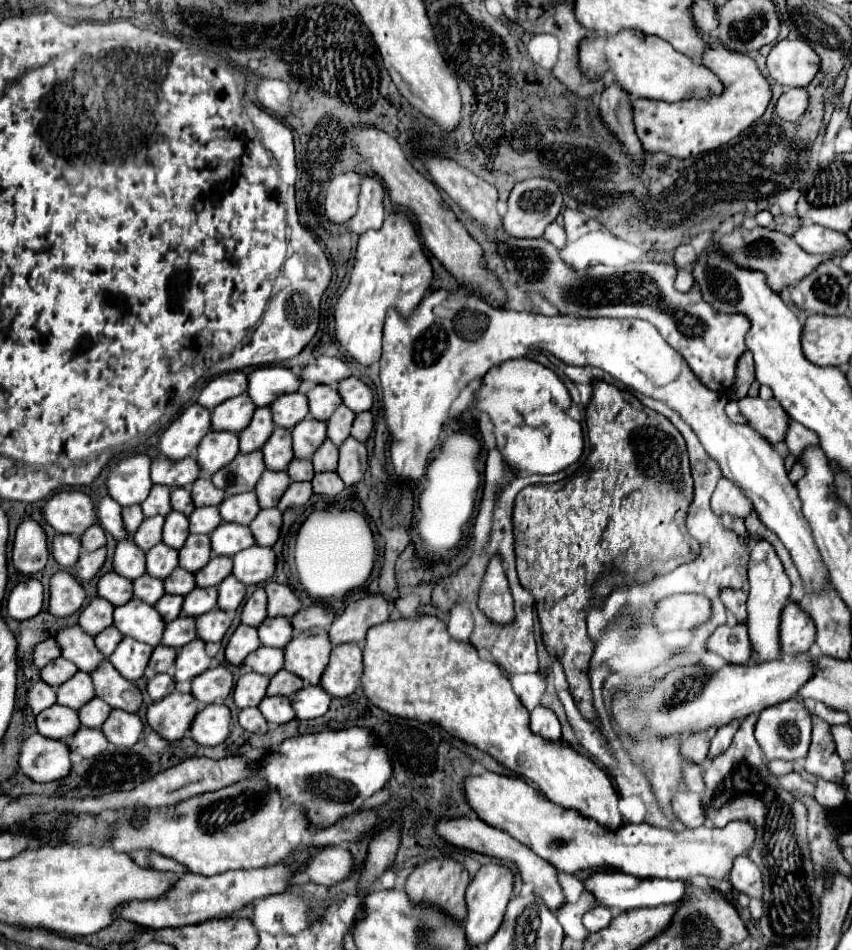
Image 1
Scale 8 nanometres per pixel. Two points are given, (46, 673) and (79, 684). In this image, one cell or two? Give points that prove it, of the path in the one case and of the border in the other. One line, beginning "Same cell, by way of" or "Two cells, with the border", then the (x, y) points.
Two cells, with the border (56, 689), (59, 688), (61, 684), (64, 684), (67, 680), (73, 678), (73, 676), (75, 676), (75, 674), (77, 674), (77, 672), (80, 671)

